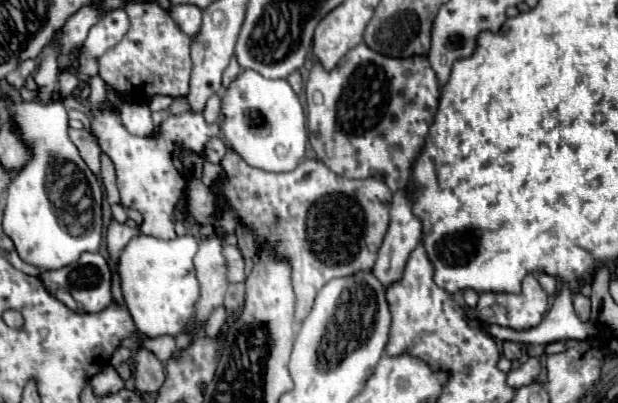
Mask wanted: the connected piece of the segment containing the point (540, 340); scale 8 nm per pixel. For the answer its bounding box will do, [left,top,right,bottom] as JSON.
[485,284,597,344]

